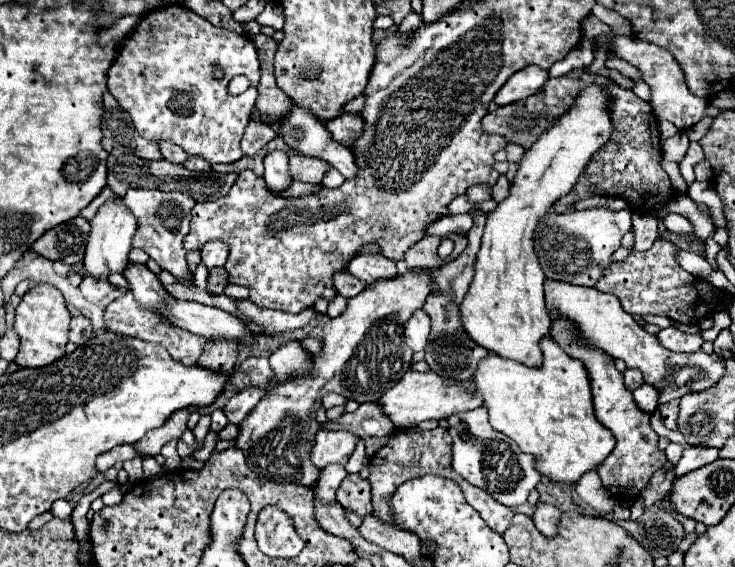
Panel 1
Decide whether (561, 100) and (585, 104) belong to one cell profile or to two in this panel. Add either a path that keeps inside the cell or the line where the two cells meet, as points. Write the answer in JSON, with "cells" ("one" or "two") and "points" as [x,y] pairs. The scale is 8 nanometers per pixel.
{"cells":"two","points":[[525,150],[528,150],[537,141],[541,132],[552,126],[553,122],[571,107],[577,94],[583,88],[592,83],[610,84]]}

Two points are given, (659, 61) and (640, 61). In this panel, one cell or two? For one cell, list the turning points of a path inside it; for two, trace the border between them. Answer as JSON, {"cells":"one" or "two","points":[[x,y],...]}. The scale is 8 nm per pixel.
{"cells":"one","points":[[649,58]]}

